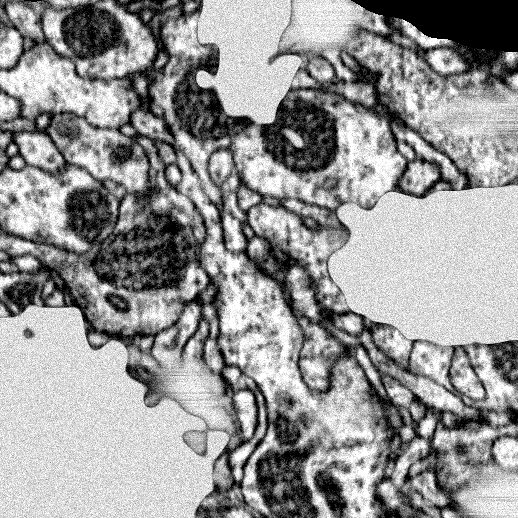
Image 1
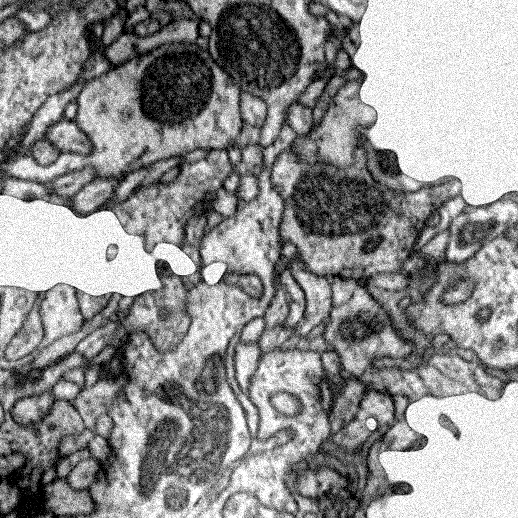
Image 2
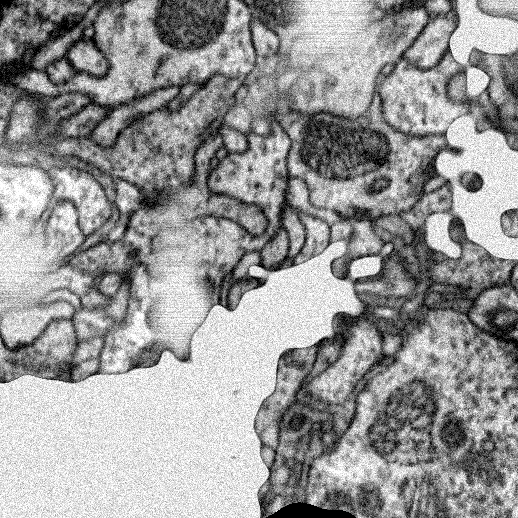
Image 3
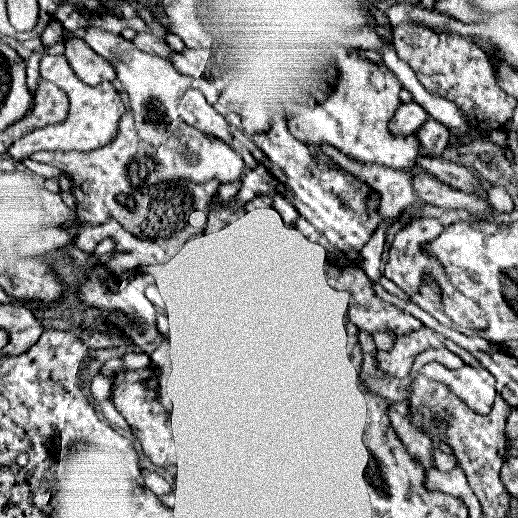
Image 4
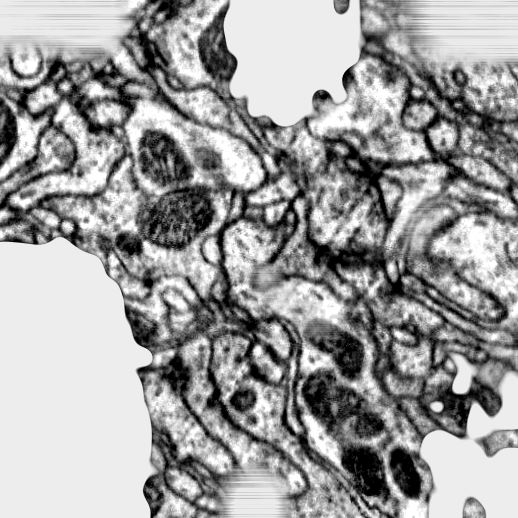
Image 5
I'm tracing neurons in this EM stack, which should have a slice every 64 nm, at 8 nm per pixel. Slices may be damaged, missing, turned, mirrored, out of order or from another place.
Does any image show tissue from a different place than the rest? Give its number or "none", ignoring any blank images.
none

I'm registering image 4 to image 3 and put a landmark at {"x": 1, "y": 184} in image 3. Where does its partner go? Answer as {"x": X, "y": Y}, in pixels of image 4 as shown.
{"x": 497, "y": 245}

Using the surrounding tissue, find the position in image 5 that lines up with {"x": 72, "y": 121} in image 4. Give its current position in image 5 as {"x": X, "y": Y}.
{"x": 78, "y": 168}

